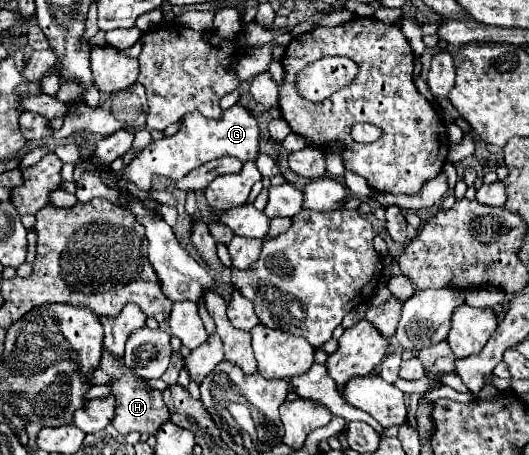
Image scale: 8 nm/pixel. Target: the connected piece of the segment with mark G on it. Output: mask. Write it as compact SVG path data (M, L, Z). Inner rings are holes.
M239 103L225 109L223 117L219 117L219 119L207 119L201 113L185 113L185 117L179 119L179 123L181 125L179 125L179 131L175 135L159 139L159 141L151 141L143 151L137 153L133 163L125 169L125 177L129 177L139 189L149 191L153 175L163 175L163 177L169 177L169 179L181 179L181 177L185 177L185 173L193 171L195 167L201 167L203 163L207 163L211 159L225 157L225 155L237 157L243 163L245 161L257 161L257 155L259 155L259 125L257 125L257 119L251 115L251 111L243 105L239 105Z

